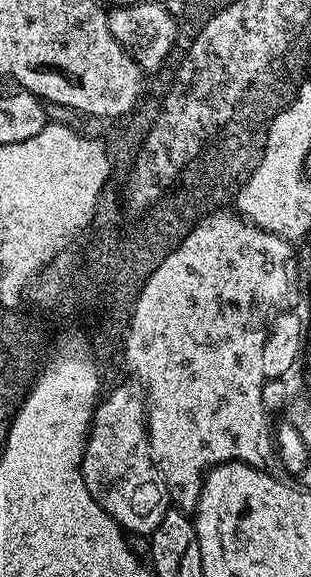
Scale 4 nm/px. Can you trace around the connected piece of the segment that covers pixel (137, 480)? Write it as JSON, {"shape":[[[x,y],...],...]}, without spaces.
{"shape":[[[116,386],[103,395],[92,415],[92,429],[88,431],[80,470],[84,473],[86,488],[90,488],[90,496],[98,500],[100,507],[118,525],[129,535],[151,536],[170,509],[170,499],[151,455],[145,399],[141,391],[132,386]]]}

